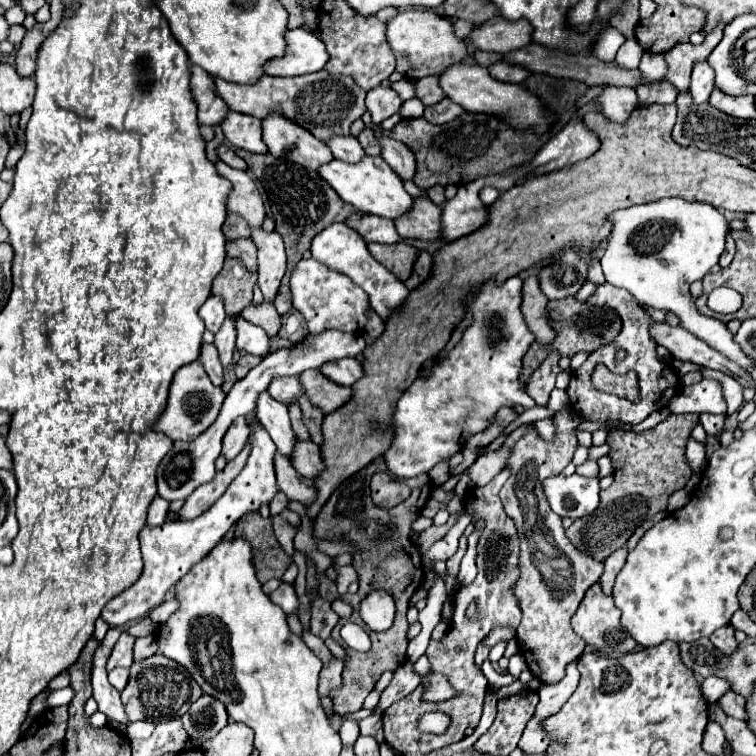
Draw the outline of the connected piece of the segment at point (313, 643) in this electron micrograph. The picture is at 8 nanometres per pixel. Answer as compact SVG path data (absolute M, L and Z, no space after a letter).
M310 630L302 634L302 640L306 642L306 646L312 648L312 652L314 652L314 654L324 662L324 664L330 664L330 662L334 660L334 656L332 656L332 652L326 648L324 640L320 640L318 636L314 636Z

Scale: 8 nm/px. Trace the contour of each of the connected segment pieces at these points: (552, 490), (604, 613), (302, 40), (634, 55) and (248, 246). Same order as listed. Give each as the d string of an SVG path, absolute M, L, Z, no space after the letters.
M578 474L572 476L554 476L544 482L544 492L548 496L550 508L558 516L582 518L596 510L598 506L598 478L584 478Z
M594 584L580 602L580 608L572 618L572 628L588 646L594 646L604 656L624 656L636 648L636 640L620 626L620 610L614 606L612 596L602 594L598 584Z
M304 28L288 30L286 52L280 58L272 58L264 64L266 74L270 76L300 76L308 72L318 72L328 62L326 48L322 40Z
M626 40L624 46L618 50L616 64L622 66L622 68L626 68L626 70L638 68L642 54L644 54L644 50L642 50L642 46L636 40Z
M250 238L228 240L226 242L226 252L228 252L230 258L242 260L242 264L250 272L256 272L256 250L254 250L254 242L250 242Z

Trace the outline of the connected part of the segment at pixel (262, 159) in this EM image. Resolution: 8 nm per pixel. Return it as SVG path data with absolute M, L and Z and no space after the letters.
M236 148L236 154L240 154L246 160L248 168L254 172L254 176L260 180L260 184L268 194L270 210L276 222L276 232L282 236L286 244L286 256L288 256L286 276L290 274L294 264L302 258L302 254L310 248L310 238L314 238L318 230L324 230L326 226L340 222L344 220L344 216L356 212L352 206L342 202L342 198L338 198L338 194L334 194L334 190L326 186L326 182L322 182L322 178L318 178L316 172L306 170L304 166L286 162L282 158L274 158L270 154L252 154L240 148Z

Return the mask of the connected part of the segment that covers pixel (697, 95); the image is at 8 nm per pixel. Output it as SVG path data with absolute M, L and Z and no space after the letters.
M700 62L692 70L692 84L690 84L690 94L696 104L708 102L710 94L714 88L714 70L710 68L708 62Z

